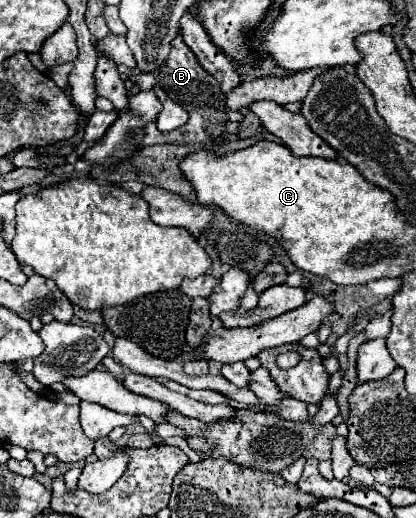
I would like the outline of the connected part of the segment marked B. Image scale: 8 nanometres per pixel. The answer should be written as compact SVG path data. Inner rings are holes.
M180 35L174 37L170 55L158 67L158 71L154 71L154 77L156 77L158 85L168 93L168 97L172 101L180 103L190 113L190 119L184 127L180 127L172 133L162 133L157 129L155 122L149 122L148 131L140 143L140 148L162 145L162 143L176 143L176 145L180 145L180 143L218 143L218 139L226 135L226 125L224 125L224 123L228 123L228 115L224 111L226 95L222 93L220 83L202 69L202 65L198 63L198 59L190 51L190 47L182 41Z

